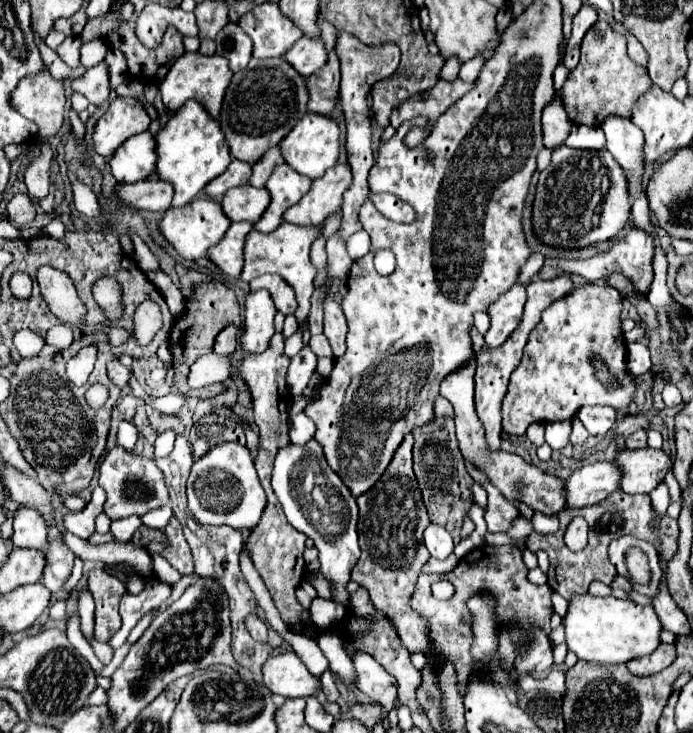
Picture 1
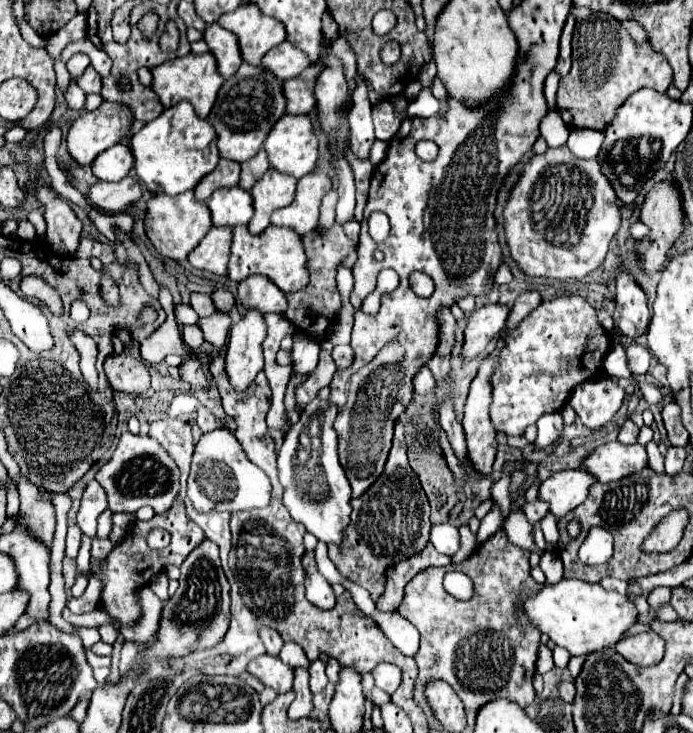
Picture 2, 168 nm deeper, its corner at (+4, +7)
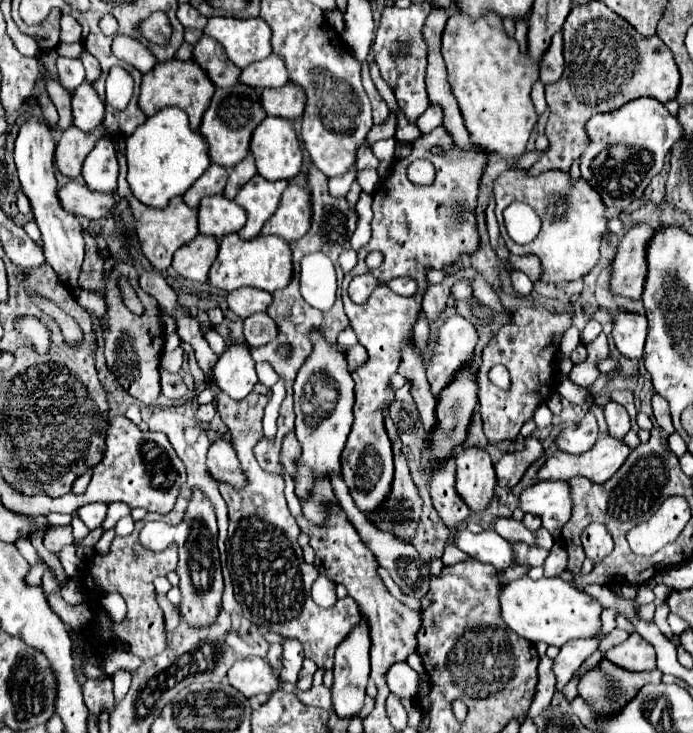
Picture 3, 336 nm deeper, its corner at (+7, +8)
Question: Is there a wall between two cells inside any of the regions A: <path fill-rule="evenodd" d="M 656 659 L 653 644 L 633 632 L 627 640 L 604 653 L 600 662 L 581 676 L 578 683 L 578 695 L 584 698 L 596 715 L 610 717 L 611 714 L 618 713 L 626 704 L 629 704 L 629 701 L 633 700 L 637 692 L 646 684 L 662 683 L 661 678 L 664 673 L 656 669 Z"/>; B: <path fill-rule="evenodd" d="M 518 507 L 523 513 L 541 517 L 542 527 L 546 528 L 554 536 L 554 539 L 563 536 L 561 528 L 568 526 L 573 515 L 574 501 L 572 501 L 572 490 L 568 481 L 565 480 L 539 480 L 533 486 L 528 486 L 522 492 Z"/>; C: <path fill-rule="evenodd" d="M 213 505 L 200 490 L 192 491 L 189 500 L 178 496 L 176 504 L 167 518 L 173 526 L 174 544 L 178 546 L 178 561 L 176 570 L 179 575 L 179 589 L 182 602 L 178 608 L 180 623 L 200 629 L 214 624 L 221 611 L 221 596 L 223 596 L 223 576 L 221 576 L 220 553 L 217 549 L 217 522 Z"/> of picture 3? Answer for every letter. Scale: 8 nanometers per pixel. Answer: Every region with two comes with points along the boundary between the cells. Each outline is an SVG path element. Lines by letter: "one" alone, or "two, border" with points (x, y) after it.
A: two, border (604, 657), (614, 664), (633, 671), (655, 669)
B: one
C: two, border (188, 500), (182, 519), (173, 526)

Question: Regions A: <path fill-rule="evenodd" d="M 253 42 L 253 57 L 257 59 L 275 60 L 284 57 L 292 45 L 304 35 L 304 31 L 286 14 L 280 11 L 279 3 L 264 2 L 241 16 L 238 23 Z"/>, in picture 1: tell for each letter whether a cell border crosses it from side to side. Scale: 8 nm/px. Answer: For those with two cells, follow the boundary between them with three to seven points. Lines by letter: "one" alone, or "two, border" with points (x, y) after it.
A: one

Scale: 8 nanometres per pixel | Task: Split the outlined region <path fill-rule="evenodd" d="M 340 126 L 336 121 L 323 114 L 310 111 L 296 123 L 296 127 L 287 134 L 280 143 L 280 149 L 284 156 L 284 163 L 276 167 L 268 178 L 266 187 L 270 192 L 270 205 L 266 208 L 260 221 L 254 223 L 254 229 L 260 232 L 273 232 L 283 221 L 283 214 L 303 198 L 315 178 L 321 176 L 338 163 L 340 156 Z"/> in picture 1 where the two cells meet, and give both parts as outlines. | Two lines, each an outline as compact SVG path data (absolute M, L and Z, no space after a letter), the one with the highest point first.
M310 111L296 123L296 127L287 134L287 137L280 143L284 160L295 172L304 174L314 181L338 163L340 156L340 126L336 121L323 114L316 114Z
M286 161L276 167L265 187L270 192L270 205L260 221L254 223L254 229L265 233L276 230L283 221L284 212L308 193L312 182L308 176L295 172Z

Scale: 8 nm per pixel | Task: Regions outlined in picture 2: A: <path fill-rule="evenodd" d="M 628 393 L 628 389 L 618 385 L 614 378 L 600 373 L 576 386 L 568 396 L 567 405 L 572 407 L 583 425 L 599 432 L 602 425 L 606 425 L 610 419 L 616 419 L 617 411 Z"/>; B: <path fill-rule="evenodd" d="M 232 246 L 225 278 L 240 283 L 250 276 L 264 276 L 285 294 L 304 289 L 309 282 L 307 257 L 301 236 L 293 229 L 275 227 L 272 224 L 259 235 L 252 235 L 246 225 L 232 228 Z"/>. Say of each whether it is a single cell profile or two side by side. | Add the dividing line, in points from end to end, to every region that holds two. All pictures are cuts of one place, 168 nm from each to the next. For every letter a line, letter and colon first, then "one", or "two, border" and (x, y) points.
A: one
B: one

